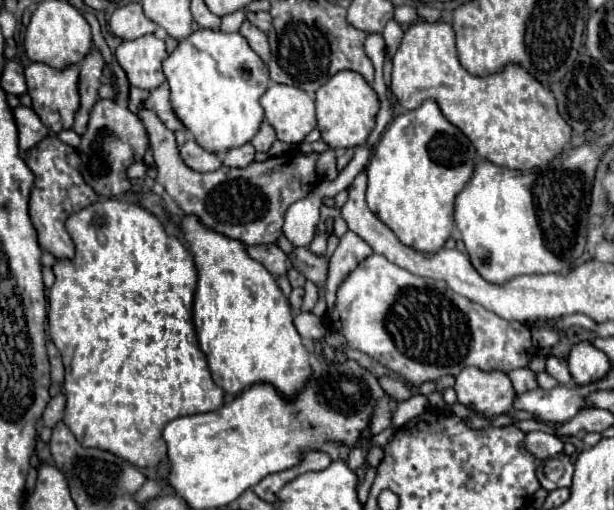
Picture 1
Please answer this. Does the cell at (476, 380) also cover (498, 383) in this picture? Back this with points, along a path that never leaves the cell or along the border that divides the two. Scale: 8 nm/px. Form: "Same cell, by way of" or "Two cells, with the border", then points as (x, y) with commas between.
Same cell, by way of (487, 378)

